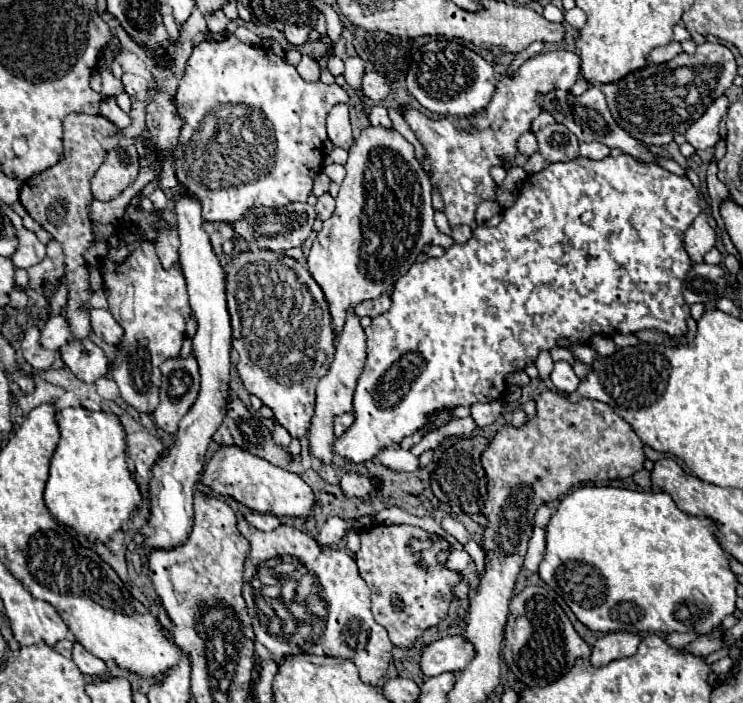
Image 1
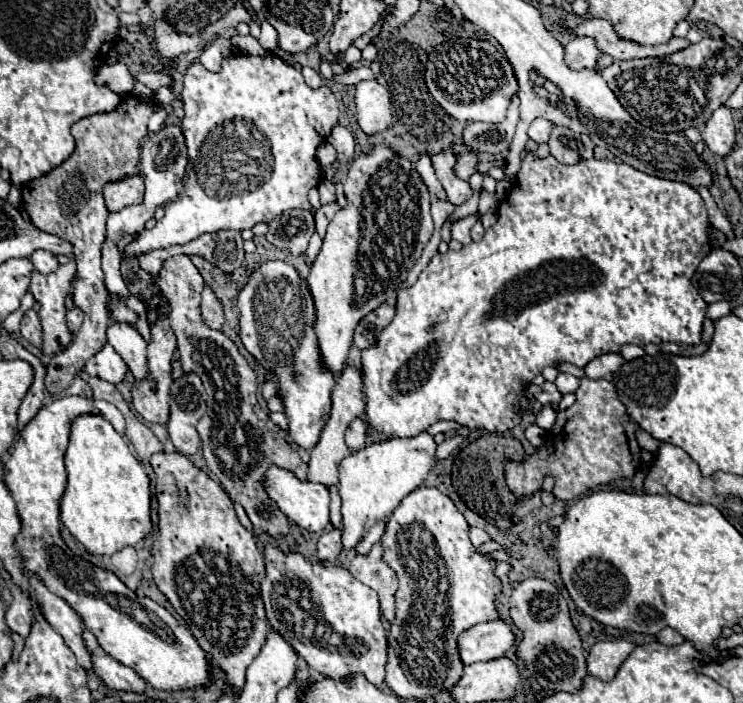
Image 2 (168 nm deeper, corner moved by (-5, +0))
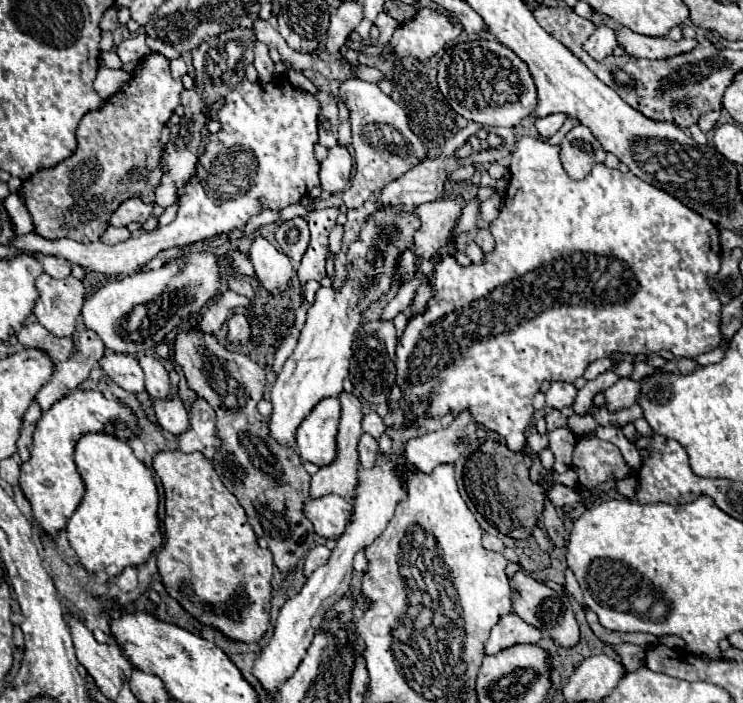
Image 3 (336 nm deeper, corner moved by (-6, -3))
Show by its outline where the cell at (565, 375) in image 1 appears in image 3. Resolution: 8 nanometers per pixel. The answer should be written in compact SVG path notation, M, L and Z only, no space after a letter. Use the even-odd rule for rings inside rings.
M552 383L546 391L546 405L552 409L564 409L574 403L576 387L572 383Z

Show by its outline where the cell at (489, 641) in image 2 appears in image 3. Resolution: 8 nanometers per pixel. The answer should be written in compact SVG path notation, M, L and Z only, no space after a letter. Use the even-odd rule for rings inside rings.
M508 613L500 617L500 621L494 625L490 639L486 643L486 653L494 655L502 649L508 649L518 643L538 643L542 639L540 629L532 627L530 623L522 621L516 613Z

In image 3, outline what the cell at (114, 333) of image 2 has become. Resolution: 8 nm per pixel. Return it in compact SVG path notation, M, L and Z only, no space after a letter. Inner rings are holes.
M140 357L140 367L146 373L146 391L154 399L170 399L172 397L172 383L166 367L156 357Z

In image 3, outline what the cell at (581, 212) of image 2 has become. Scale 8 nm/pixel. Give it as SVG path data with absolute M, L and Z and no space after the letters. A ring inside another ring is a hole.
M520 137L516 141L516 149L510 161L512 179L506 189L504 207L498 217L490 223L490 231L496 239L496 247L490 255L486 255L486 263L460 267L454 257L444 257L436 269L434 285L438 295L428 303L428 311L424 315L410 317L406 331L396 347L396 383L402 385L404 397L394 409L406 409L414 399L432 397L432 403L426 411L428 417L444 417L448 411L454 415L462 411L470 411L472 417L490 431L496 431L508 443L510 451L522 451L526 447L526 427L534 417L532 399L542 385L542 381L570 381L582 377L586 365L596 359L602 359L614 351L622 353L658 353L660 349L672 351L676 357L698 357L716 349L722 341L720 335L720 309L722 303L718 295L710 289L708 279L720 269L720 241L718 229L698 213L684 207L676 197L652 187L650 183L638 179L634 173L622 173L618 169L608 169L606 165L594 165L590 175L582 181L572 181L560 163L560 147L550 145L546 139Z

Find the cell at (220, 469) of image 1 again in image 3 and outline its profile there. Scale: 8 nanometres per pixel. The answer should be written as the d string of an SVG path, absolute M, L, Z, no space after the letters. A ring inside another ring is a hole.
M338 495L310 499L306 503L306 517L312 521L314 531L324 539L338 539L346 531L350 515L352 503Z

